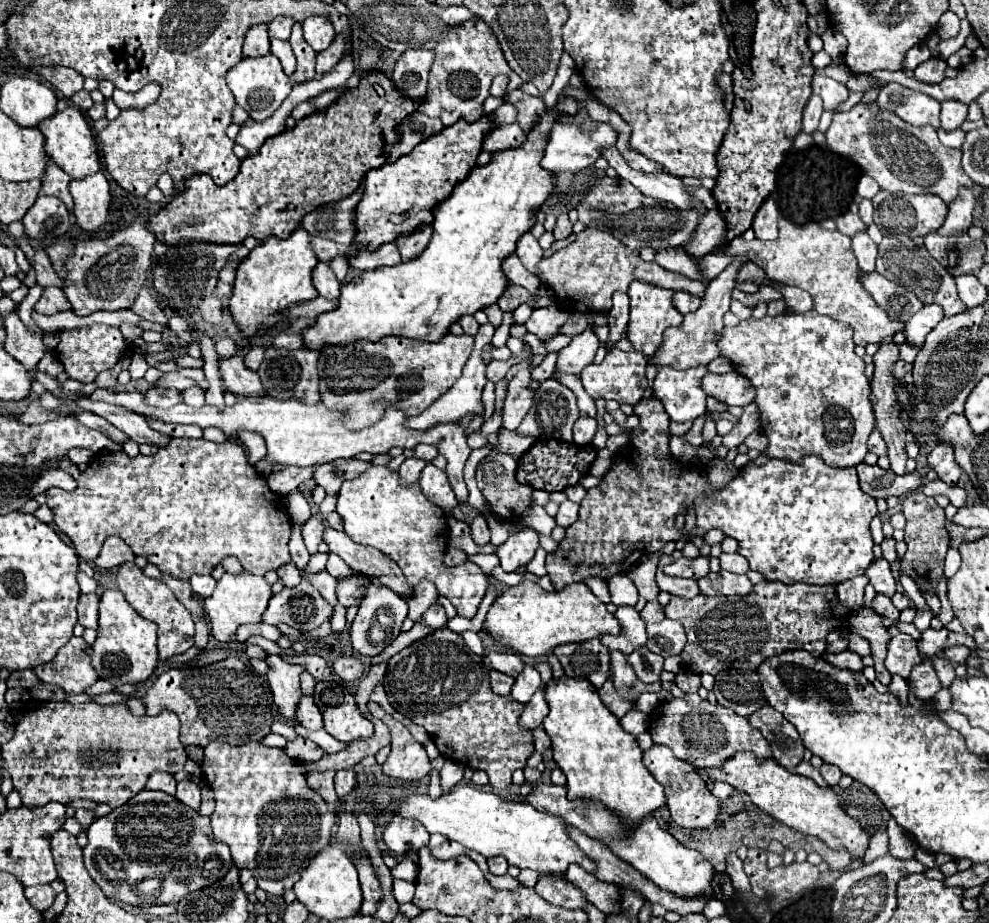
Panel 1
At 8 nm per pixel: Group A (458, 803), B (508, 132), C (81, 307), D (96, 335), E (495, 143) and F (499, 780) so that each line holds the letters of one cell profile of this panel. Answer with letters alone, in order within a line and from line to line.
A
B E
C
D
F

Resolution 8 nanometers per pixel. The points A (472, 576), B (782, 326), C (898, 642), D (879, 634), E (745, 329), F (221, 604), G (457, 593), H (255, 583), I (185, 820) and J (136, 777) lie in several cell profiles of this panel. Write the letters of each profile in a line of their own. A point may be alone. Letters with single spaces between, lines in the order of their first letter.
A G
B E
C
D
F H
I
J

